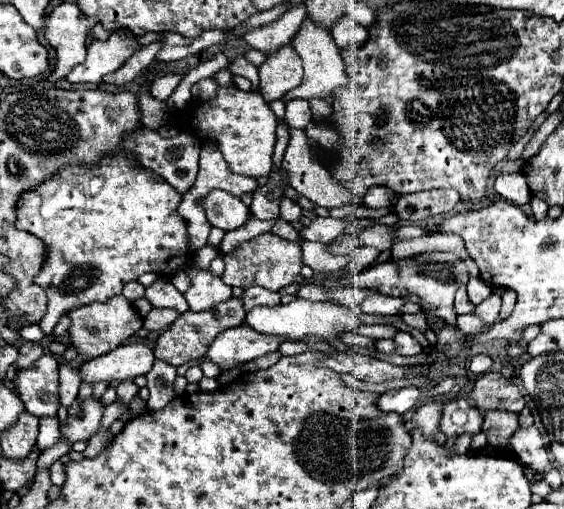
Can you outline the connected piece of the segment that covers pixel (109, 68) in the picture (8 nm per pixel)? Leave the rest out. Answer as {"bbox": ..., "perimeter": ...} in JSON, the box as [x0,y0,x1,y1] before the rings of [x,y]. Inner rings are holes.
{"bbox":[67,28,143,84],"perimeter":[[[127,28],[113,32],[107,40],[95,38],[87,46],[87,60],[75,66],[67,80],[71,84],[99,84],[107,74],[119,70],[139,48],[143,48],[139,44],[139,36]]]}

